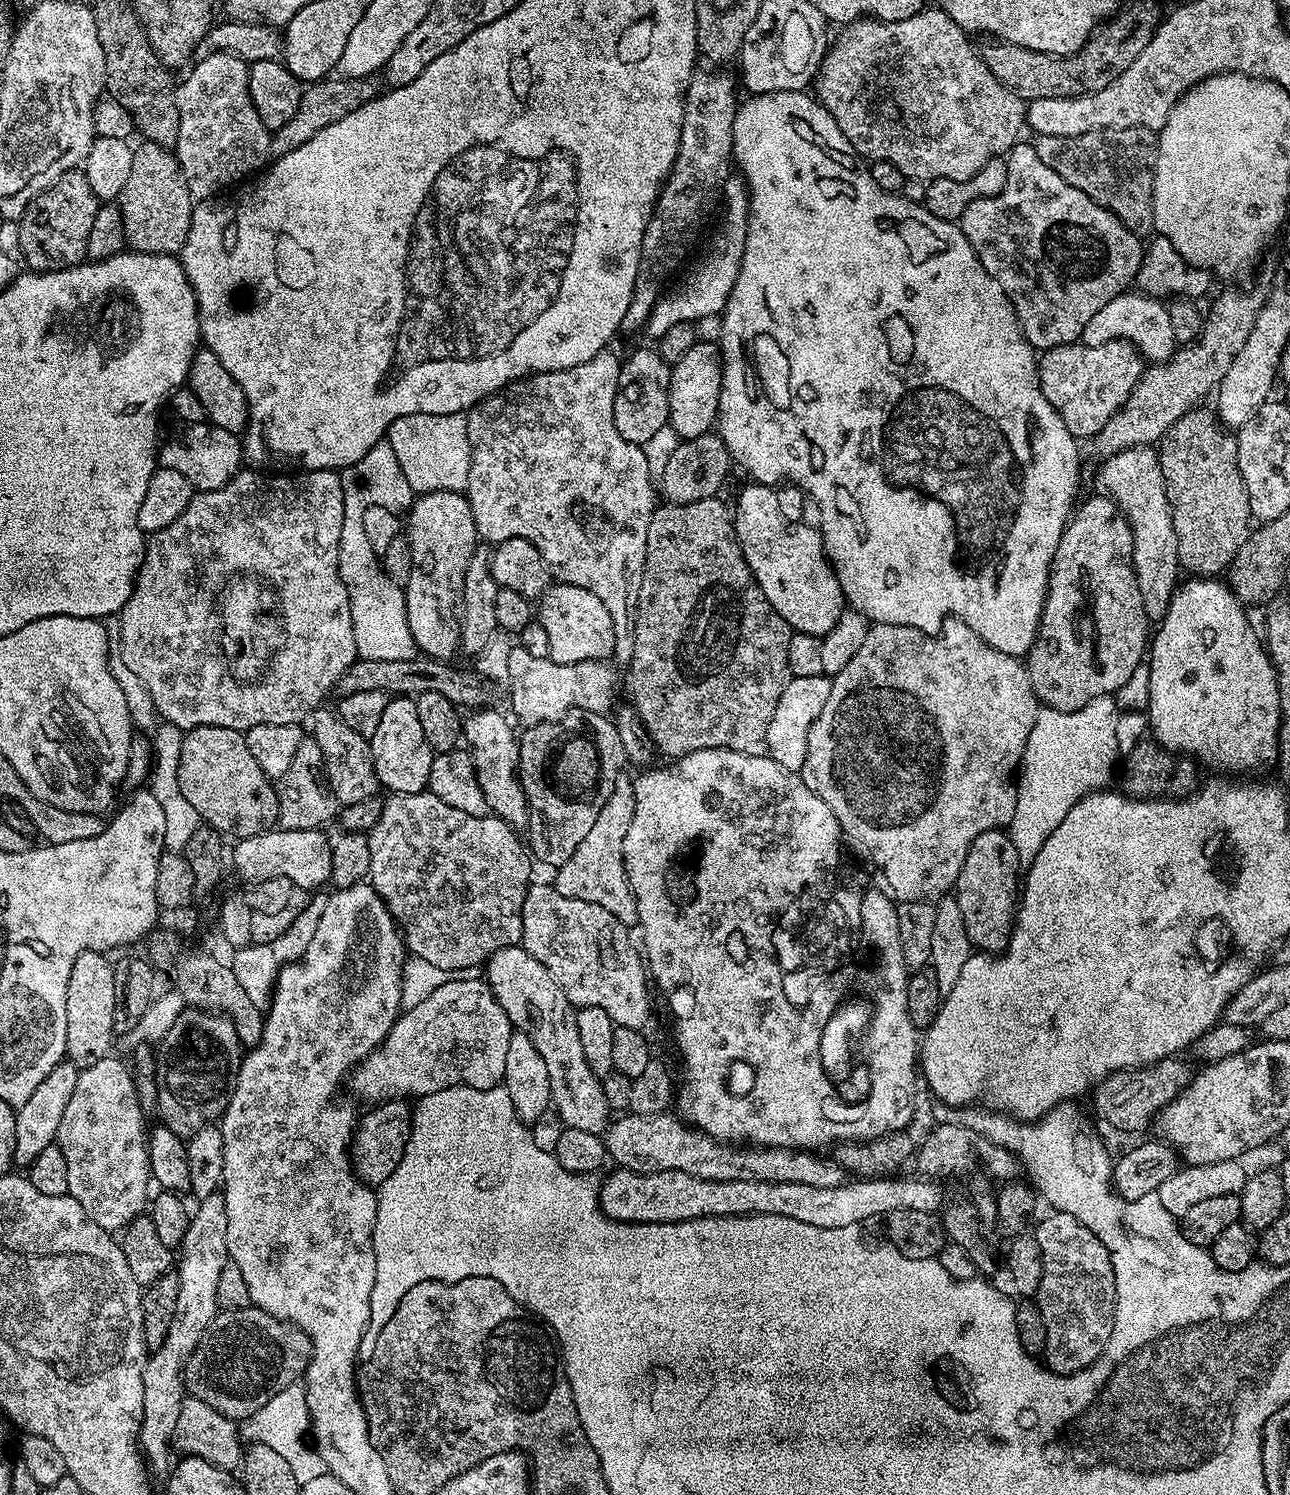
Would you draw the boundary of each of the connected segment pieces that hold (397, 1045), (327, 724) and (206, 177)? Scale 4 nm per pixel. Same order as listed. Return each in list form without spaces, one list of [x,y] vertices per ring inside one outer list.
[[[480,978],[451,980],[438,986],[430,998],[422,998],[418,1006],[404,1008],[396,1017],[384,1042],[352,1069],[346,1084],[347,1087],[352,1087],[352,1092],[358,1099],[372,1100],[368,1102],[419,1098],[438,1090],[456,1088],[459,1084],[478,1090],[498,1088],[504,1083],[506,1049],[510,1046],[513,1031],[510,1018],[506,1018],[506,1010],[498,1006],[487,982]]]
[[[328,706],[314,709],[306,721],[306,728],[314,738],[314,742],[318,742],[318,750],[322,750],[323,775],[326,777],[328,789],[332,791],[337,805],[362,802],[381,791],[380,780],[376,777],[374,770],[369,737],[350,730],[350,726],[342,722],[340,715]]]
[[[209,52],[203,58],[205,60],[197,59],[191,65],[192,73],[174,88],[178,106],[178,138],[174,151],[176,161],[180,163],[180,169],[186,178],[186,186],[196,202],[211,200],[223,193],[220,192],[223,188],[236,183],[239,185],[253,174],[259,173],[269,163],[272,150],[270,130],[258,118],[258,110],[254,110],[254,102],[250,98],[249,61],[241,56],[234,56],[231,52]]]

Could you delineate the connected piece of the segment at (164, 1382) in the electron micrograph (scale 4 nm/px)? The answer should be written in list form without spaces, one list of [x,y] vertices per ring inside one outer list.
[[[223,1195],[208,1196],[205,1200],[195,1205],[188,1221],[186,1238],[180,1243],[178,1249],[178,1275],[180,1278],[180,1289],[178,1290],[178,1310],[174,1310],[170,1330],[162,1342],[162,1346],[155,1349],[149,1355],[144,1373],[142,1374],[142,1418],[140,1419],[140,1450],[144,1453],[147,1467],[153,1473],[167,1473],[170,1468],[168,1455],[173,1455],[172,1435],[174,1425],[178,1422],[178,1413],[182,1411],[182,1402],[186,1399],[184,1386],[184,1367],[194,1354],[194,1346],[198,1346],[198,1338],[210,1326],[210,1322],[216,1317],[218,1305],[216,1303],[216,1291],[218,1290],[218,1277],[222,1274],[222,1266],[229,1264],[228,1247],[226,1246],[226,1206]]]

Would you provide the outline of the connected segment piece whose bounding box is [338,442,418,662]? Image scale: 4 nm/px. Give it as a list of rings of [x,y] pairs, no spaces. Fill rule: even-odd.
[[[386,442],[372,447],[362,458],[359,467],[384,468],[384,492],[372,480],[360,481],[356,470],[343,473],[344,482],[344,521],[342,522],[342,538],[338,546],[338,570],[342,582],[346,586],[346,594],[350,598],[350,614],[354,626],[354,642],[356,654],[361,660],[381,660],[382,662],[398,662],[411,660],[418,649],[414,642],[414,634],[410,634],[410,626],[406,618],[406,598],[401,585],[393,582],[382,567],[381,557],[366,539],[366,530],[362,527],[362,514],[375,504],[387,504],[389,508],[399,509],[402,477],[398,467],[398,458],[394,458],[394,450]]]

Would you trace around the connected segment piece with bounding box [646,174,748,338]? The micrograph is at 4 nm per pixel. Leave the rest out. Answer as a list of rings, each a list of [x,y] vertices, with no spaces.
[[[739,174],[729,175],[724,181],[722,189],[722,208],[724,204],[724,221],[716,228],[712,241],[700,252],[700,261],[689,270],[684,276],[684,281],[677,286],[676,292],[669,291],[661,295],[657,300],[654,310],[650,314],[646,325],[646,332],[652,338],[658,338],[670,330],[670,326],[679,324],[690,324],[698,318],[706,318],[706,314],[721,314],[724,311],[726,302],[730,298],[730,290],[734,290],[734,282],[738,278],[738,270],[742,262],[742,254],[746,250],[746,234],[748,233],[748,186],[744,183],[744,177]]]

